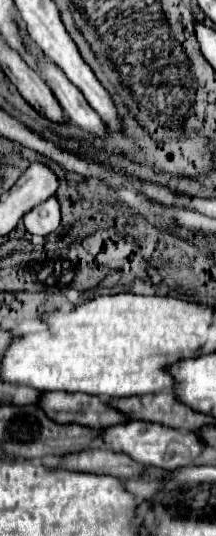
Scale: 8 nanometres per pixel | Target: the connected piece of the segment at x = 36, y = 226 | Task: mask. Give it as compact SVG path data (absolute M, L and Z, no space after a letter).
M51 196L43 204L37 204L35 208L31 208L31 212L27 212L27 216L23 216L23 222L25 222L27 232L31 232L33 236L39 236L39 238L55 232L61 222L57 198Z

